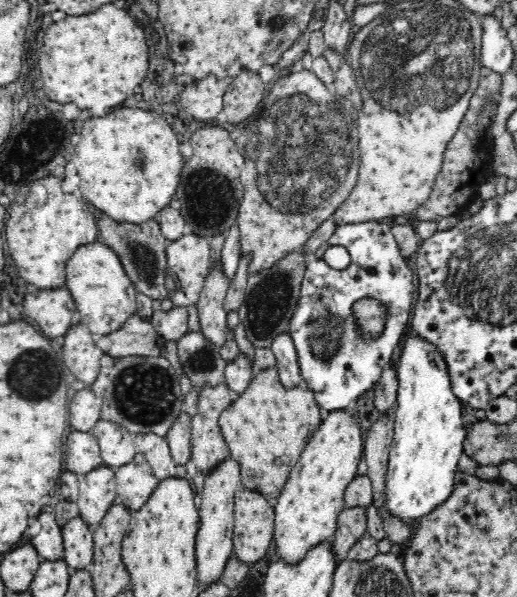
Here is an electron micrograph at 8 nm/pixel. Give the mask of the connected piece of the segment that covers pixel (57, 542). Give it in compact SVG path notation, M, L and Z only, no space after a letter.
M40 514L38 520L42 522L42 532L32 538L34 548L38 550L42 560L56 561L63 558L63 534L61 526L54 520L54 514Z

